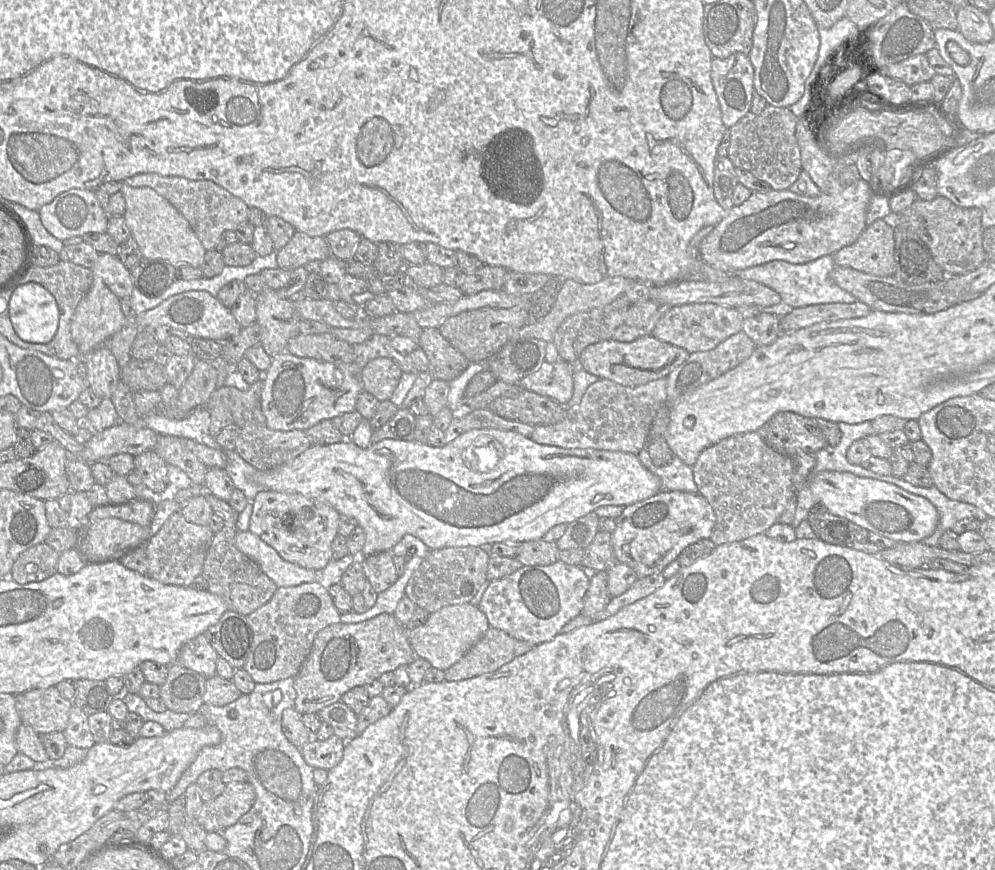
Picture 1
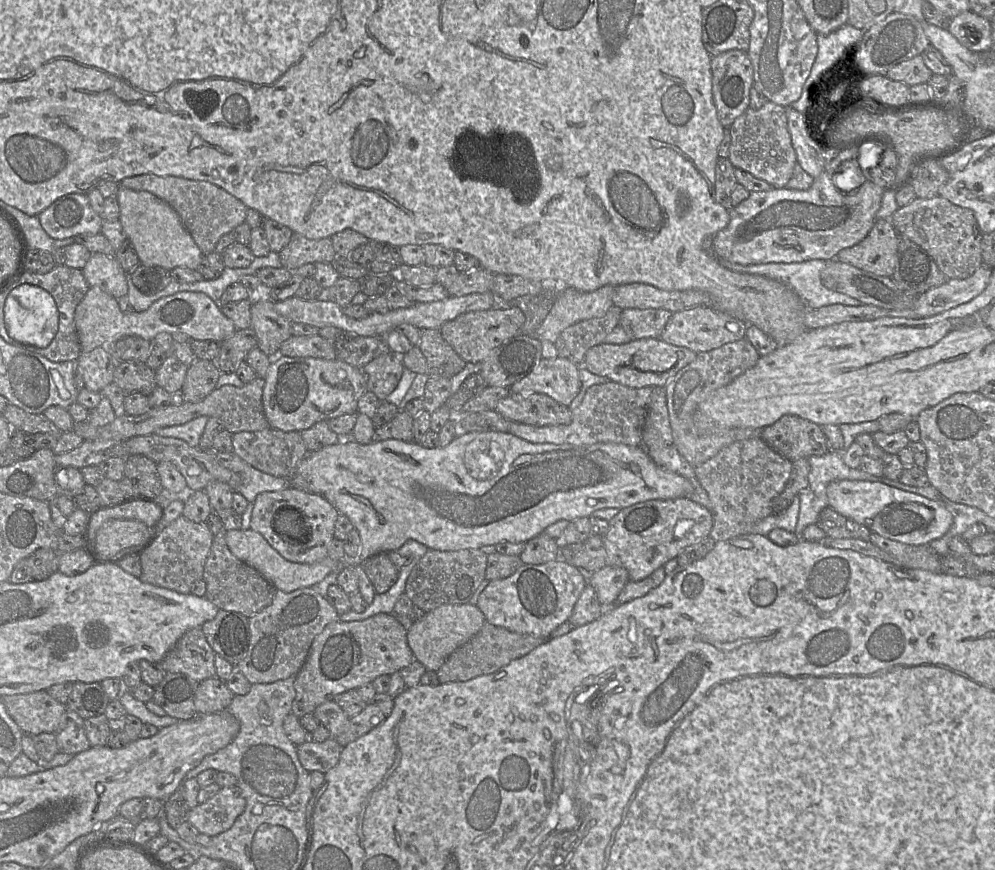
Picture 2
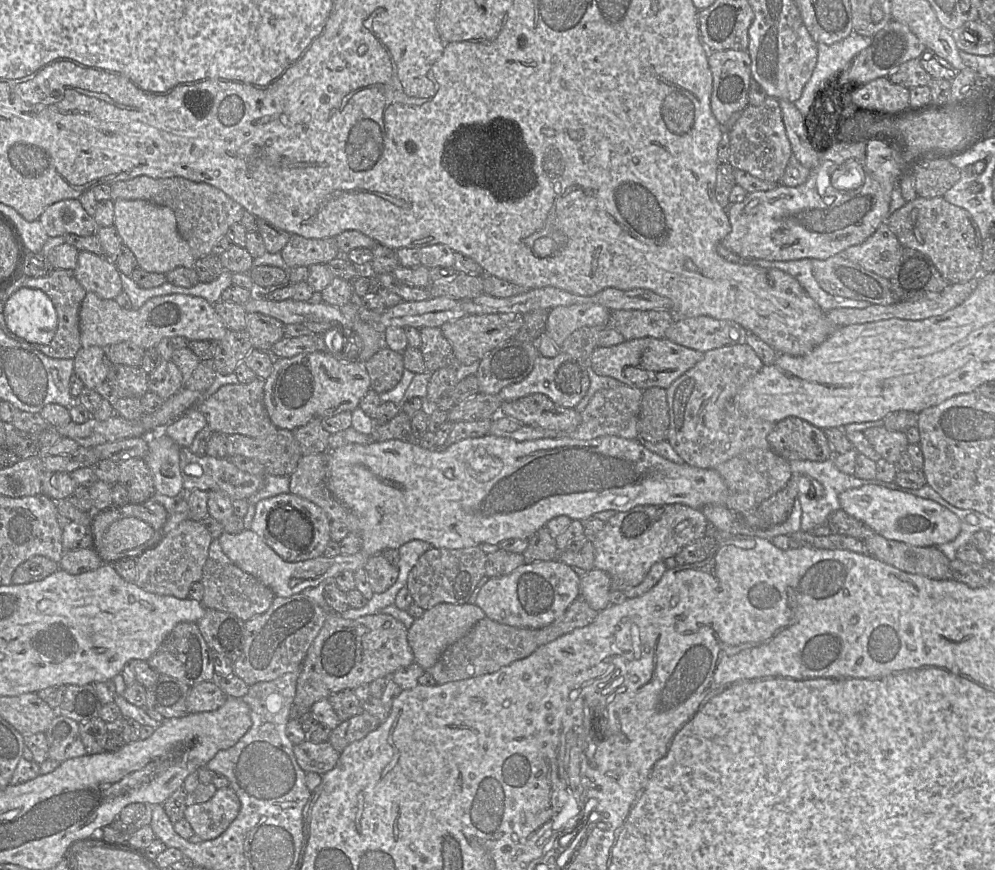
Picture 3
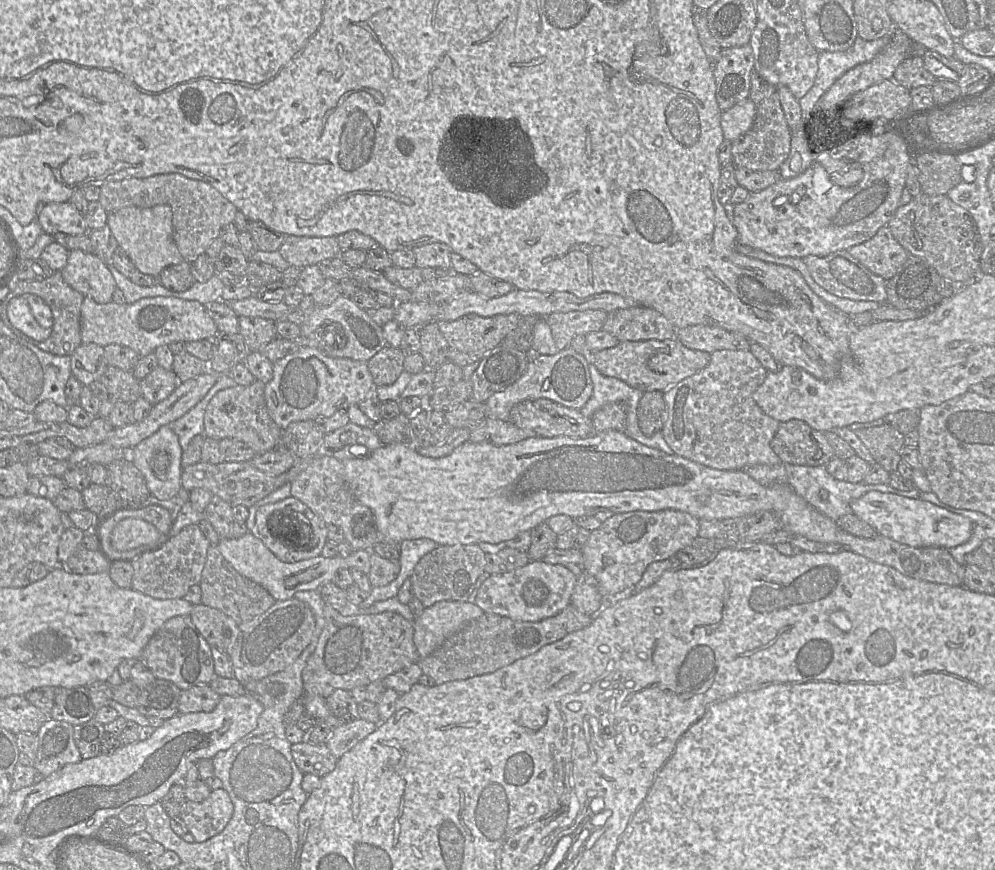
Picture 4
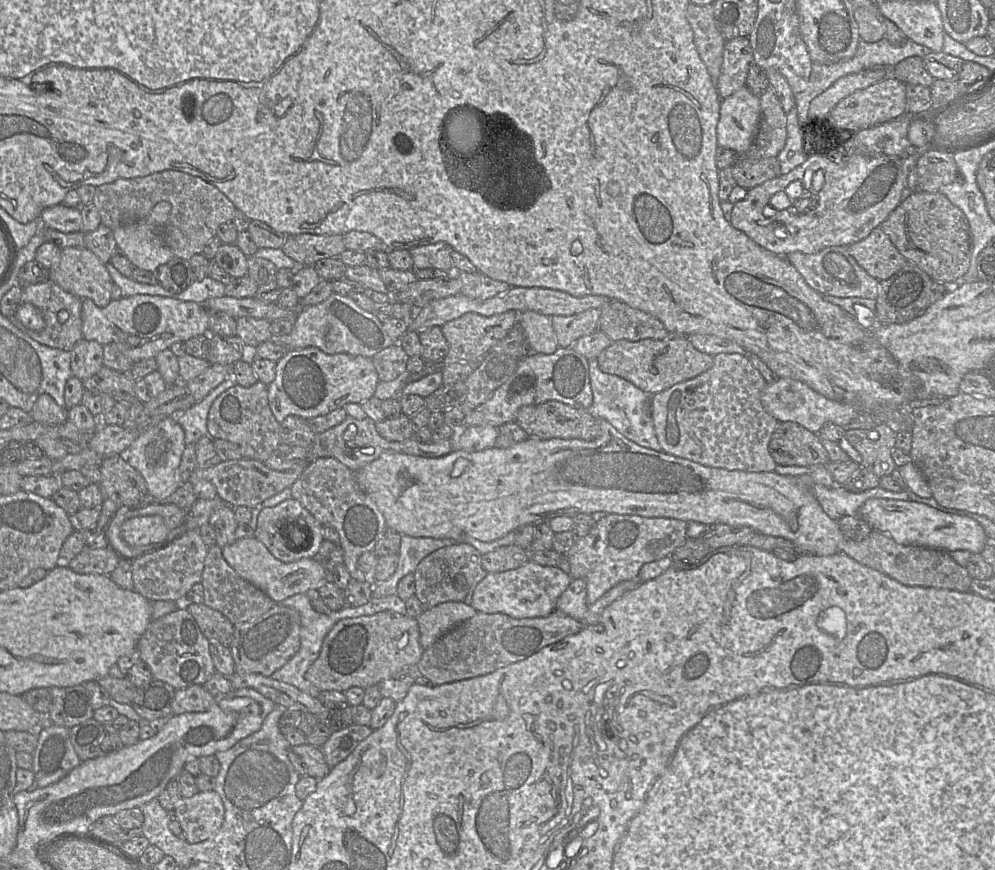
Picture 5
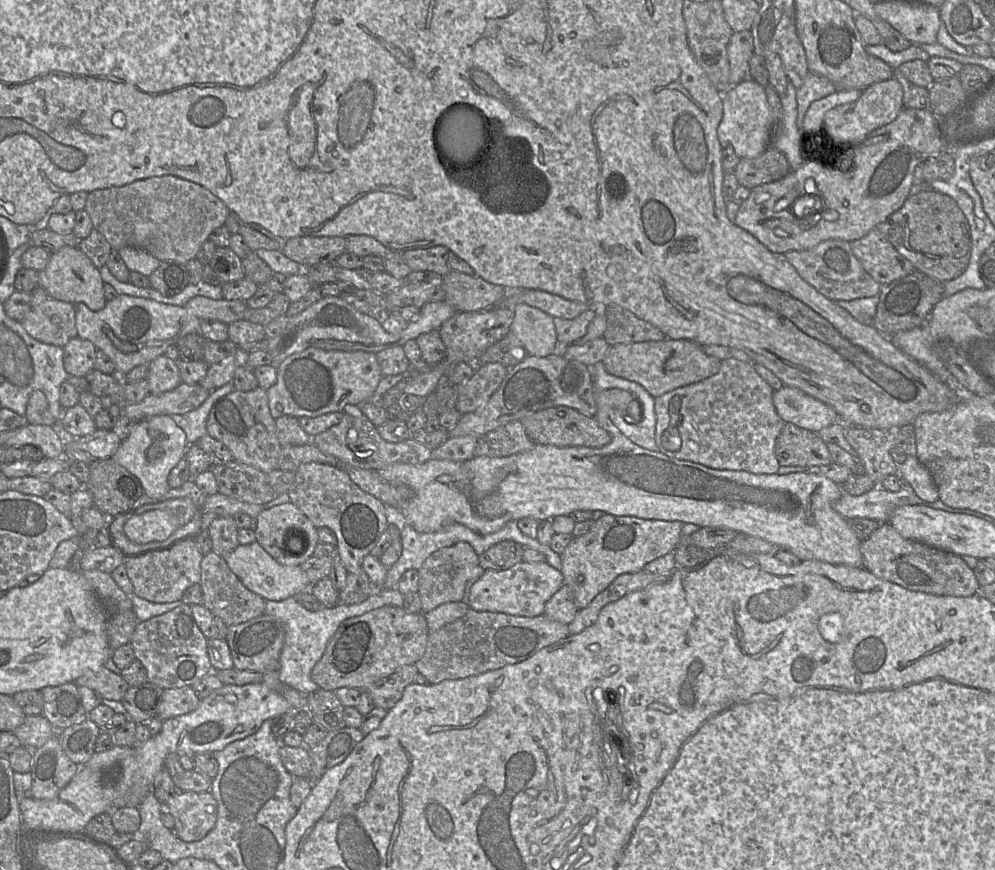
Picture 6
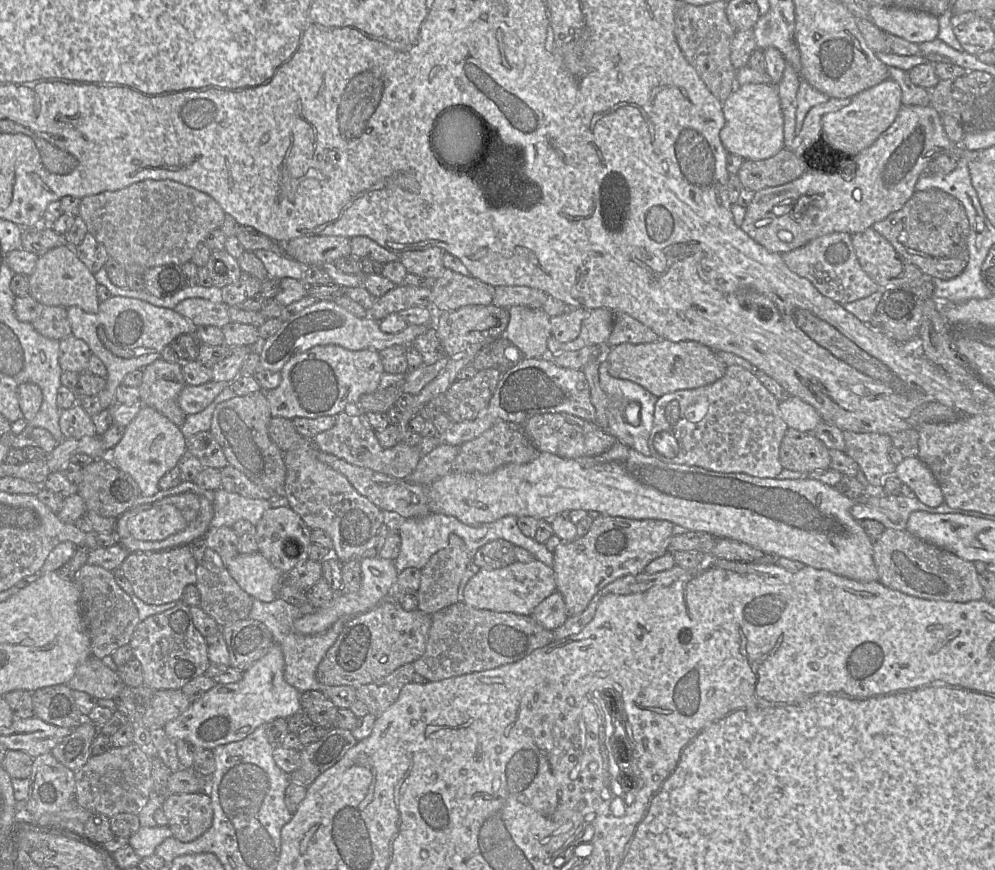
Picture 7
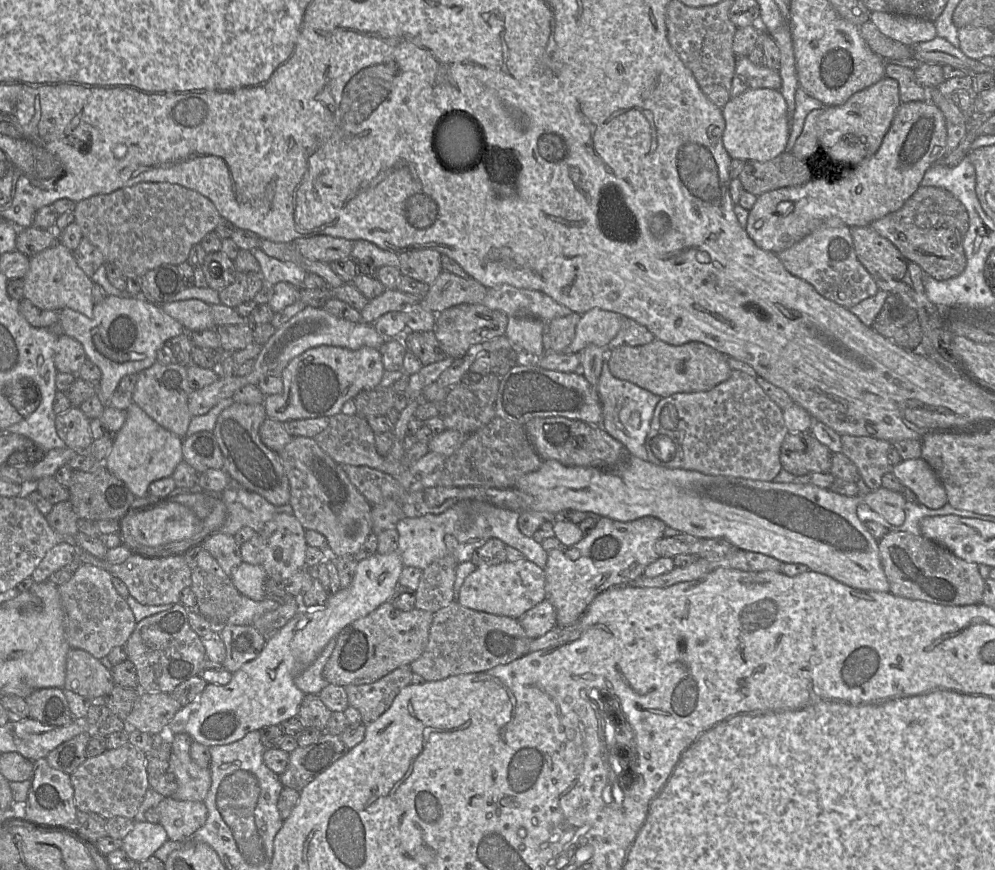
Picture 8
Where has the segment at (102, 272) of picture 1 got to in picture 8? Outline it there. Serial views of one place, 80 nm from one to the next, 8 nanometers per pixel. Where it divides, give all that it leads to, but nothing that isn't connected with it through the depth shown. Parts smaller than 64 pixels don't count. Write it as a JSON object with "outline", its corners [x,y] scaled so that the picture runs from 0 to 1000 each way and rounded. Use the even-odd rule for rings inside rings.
{"outline":[[[63,280],[54,283],[33,293],[29,299],[29,310],[23,320],[24,343],[34,352],[45,355],[60,357],[70,354],[87,364],[93,362],[94,347],[92,330],[94,324],[78,306],[73,290]]]}

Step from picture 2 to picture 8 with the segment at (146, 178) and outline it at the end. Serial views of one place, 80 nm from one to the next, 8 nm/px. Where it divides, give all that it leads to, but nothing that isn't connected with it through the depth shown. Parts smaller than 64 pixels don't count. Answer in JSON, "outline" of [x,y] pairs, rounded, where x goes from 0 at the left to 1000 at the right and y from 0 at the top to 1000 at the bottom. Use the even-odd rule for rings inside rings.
{"outline":[[[142,209],[131,215],[119,217],[110,223],[95,224],[76,233],[74,240],[74,254],[80,260],[83,272],[87,274],[101,287],[107,302],[116,305],[126,318],[142,318],[150,310],[162,305],[181,305],[187,301],[193,284],[200,280],[207,269],[216,264],[222,249],[217,237],[211,229],[196,218],[170,209]]]}

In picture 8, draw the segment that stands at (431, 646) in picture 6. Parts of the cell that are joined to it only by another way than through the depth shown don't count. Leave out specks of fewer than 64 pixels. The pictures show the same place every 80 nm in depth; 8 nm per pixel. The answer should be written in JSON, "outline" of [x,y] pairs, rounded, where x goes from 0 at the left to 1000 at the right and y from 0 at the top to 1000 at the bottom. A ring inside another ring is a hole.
{"outline":[[[454,691],[435,705],[430,740],[422,755],[411,766],[415,774],[424,777],[427,783],[489,771],[532,751],[534,736],[521,711],[479,702]]]}

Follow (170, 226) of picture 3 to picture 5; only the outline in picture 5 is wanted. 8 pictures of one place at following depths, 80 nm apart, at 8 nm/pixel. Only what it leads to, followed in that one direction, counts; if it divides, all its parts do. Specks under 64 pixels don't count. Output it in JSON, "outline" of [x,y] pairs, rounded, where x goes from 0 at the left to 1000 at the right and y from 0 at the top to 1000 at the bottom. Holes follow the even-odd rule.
{"outline":[[[160,232],[145,252],[121,260],[114,264],[118,284],[127,292],[136,308],[156,313],[160,306],[176,295],[162,275],[162,267],[171,248],[172,241],[173,237],[170,232]]]}

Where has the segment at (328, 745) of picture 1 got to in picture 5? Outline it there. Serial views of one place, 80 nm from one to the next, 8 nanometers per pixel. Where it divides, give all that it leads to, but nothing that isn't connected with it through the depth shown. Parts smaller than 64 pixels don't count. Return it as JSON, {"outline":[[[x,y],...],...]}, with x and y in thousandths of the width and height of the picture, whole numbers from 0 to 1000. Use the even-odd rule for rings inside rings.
{"outline":[[[312,855],[291,856],[289,870],[302,892],[323,897],[332,887],[323,861]]]}

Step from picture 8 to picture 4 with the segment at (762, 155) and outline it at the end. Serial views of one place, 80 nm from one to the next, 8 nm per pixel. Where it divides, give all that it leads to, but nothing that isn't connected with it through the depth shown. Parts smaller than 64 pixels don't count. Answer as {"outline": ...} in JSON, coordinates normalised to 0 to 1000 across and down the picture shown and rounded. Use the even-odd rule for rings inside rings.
{"outline":[[[750,114],[726,129],[725,146],[728,160],[738,163],[744,160],[757,144],[761,121]]]}

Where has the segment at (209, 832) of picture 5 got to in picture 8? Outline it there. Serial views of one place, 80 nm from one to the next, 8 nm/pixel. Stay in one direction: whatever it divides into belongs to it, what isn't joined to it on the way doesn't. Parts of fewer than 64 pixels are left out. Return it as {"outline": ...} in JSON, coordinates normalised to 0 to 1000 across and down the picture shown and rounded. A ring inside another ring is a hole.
{"outline":[[[164,916],[157,930],[160,946],[173,967],[188,967],[202,952],[208,941],[208,928],[203,921],[183,921]]]}

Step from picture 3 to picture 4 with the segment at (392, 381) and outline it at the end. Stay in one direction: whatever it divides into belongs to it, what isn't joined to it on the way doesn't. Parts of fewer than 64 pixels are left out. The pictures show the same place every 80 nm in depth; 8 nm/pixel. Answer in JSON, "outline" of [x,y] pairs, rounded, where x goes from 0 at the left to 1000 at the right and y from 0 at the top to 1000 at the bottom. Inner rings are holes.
{"outline":[[[387,398],[369,417],[376,447],[379,444],[395,441],[406,426],[407,406],[402,400]]]}

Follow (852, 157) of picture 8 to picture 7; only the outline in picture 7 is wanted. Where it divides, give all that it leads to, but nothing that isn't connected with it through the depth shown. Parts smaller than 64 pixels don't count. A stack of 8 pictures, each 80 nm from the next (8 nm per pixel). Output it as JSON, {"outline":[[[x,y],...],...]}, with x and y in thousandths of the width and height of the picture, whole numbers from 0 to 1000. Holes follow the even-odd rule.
{"outline":[[[897,91],[867,103],[855,111],[855,118],[842,128],[833,129],[826,134],[825,162],[839,178],[846,182],[857,182],[874,169],[898,140],[907,122],[907,105]]]}

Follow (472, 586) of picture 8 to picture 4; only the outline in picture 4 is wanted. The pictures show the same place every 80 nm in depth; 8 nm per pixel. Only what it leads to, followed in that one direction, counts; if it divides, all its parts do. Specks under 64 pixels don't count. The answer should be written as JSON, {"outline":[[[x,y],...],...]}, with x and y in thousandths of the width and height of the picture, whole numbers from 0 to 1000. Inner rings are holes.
{"outline":[[[534,644],[513,657],[491,661],[479,679],[477,694],[489,706],[518,714],[540,715],[557,708],[573,694],[579,667],[580,662],[564,648]]]}

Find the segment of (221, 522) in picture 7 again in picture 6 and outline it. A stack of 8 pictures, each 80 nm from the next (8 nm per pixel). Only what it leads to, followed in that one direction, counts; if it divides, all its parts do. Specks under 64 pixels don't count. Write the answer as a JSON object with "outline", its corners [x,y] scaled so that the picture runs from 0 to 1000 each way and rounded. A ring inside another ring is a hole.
{"outline":[[[220,566],[209,569],[202,583],[202,607],[210,607],[211,601],[221,593],[235,593],[238,590],[249,591],[253,597],[257,597],[260,590],[265,586],[264,580],[239,576],[226,570]]]}

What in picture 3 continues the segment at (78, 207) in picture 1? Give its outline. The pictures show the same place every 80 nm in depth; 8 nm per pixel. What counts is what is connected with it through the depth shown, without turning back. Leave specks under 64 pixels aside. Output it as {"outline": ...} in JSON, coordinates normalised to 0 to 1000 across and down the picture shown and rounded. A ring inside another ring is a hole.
{"outline":[[[65,229],[48,237],[39,254],[48,272],[96,270],[99,262],[94,249],[85,243],[78,229]]]}

